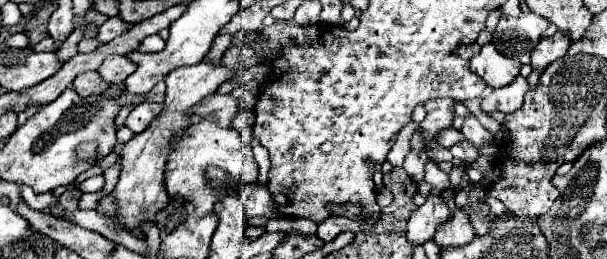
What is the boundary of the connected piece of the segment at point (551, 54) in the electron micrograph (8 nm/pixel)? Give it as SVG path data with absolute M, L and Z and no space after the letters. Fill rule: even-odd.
M557 32L553 38L545 38L541 40L535 50L531 52L531 68L533 68L533 74L527 78L529 80L529 86L535 88L535 84L539 82L539 76L545 72L545 68L555 62L559 56L565 56L567 54L567 48L569 48L569 38L563 36L561 32Z

